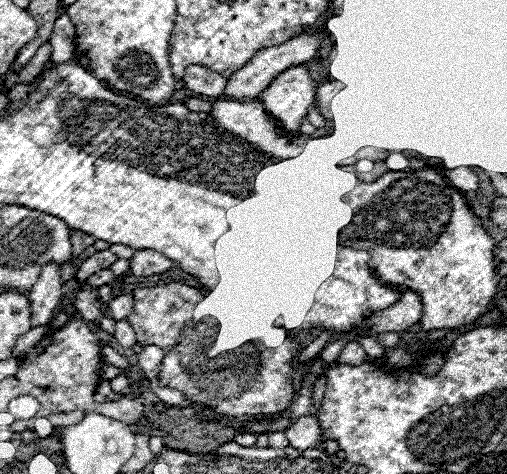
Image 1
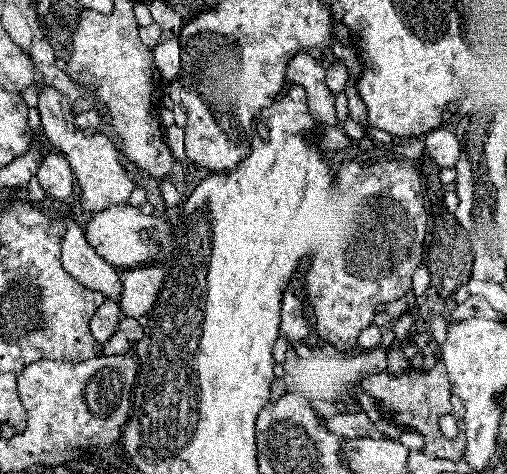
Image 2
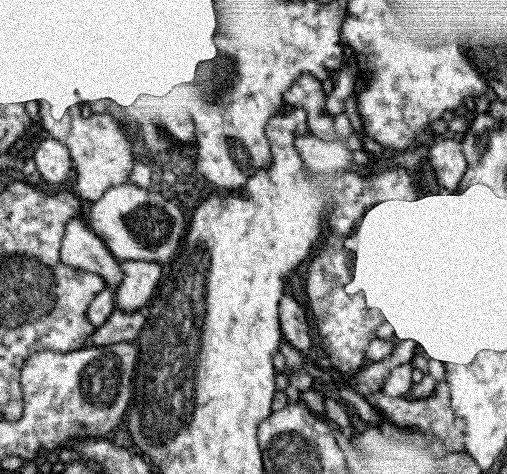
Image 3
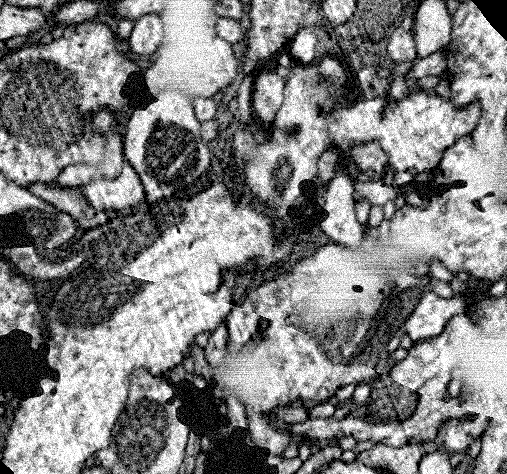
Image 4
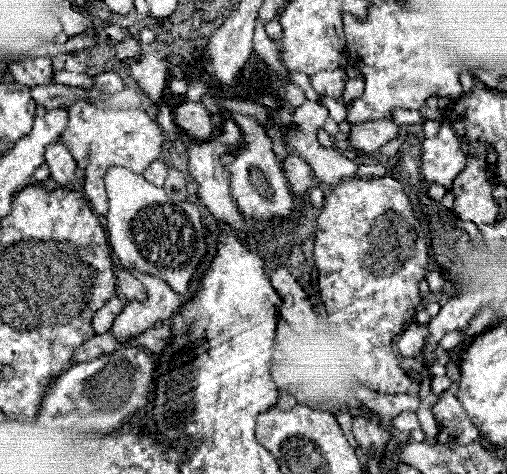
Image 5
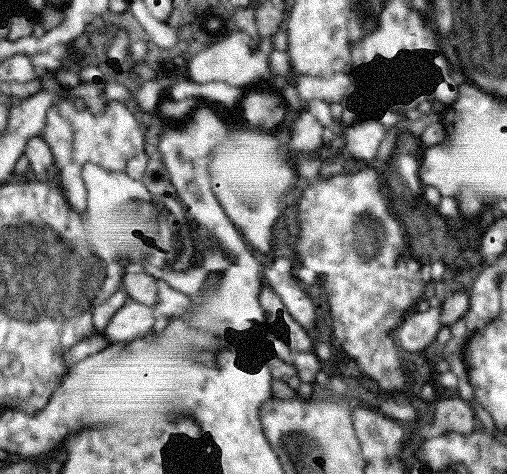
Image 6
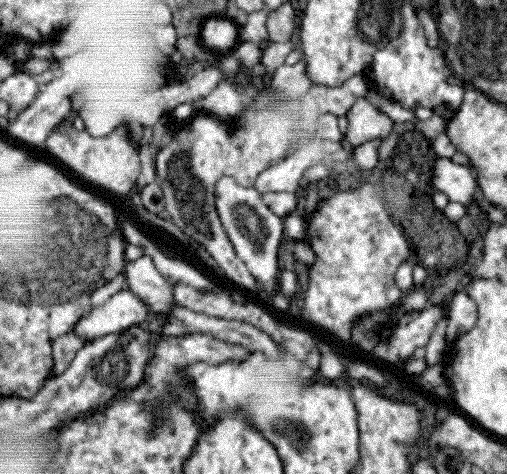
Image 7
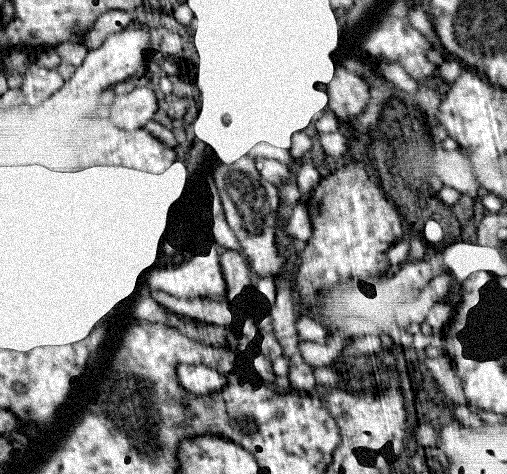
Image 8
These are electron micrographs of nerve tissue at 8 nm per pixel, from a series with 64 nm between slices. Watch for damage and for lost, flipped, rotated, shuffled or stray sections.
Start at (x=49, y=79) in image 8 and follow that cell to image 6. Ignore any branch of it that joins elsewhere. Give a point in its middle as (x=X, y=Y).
(x=18, y=68)

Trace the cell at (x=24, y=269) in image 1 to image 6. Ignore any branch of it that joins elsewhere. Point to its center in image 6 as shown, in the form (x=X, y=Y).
(x=318, y=451)

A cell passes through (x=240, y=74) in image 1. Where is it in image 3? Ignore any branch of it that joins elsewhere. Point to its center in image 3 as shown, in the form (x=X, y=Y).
(x=81, y=249)

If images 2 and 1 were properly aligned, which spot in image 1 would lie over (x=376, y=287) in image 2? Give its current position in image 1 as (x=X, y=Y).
(x=174, y=352)

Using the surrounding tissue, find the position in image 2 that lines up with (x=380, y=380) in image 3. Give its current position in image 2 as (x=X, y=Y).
(x=378, y=366)

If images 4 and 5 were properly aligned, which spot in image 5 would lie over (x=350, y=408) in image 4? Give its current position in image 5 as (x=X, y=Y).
(x=437, y=305)

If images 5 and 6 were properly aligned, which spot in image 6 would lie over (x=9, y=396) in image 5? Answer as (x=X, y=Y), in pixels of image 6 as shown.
(x=11, y=391)

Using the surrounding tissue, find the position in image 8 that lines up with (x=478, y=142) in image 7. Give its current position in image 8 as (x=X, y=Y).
(x=474, y=127)

